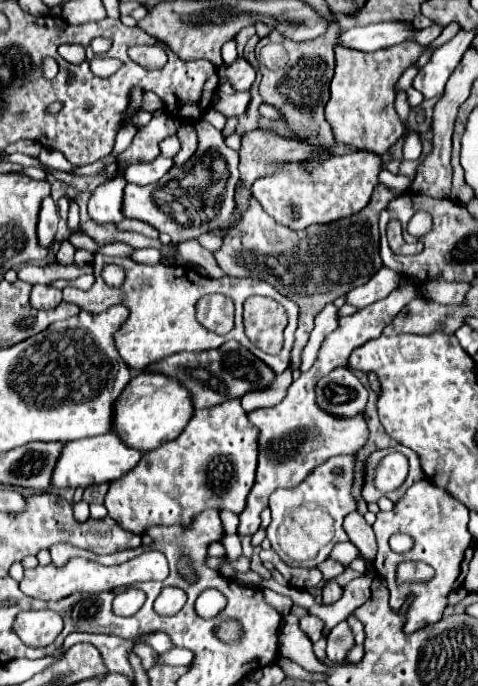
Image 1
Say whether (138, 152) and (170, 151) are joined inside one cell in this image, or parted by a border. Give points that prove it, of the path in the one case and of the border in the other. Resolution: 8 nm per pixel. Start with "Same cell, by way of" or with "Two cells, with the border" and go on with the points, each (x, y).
Two cells, with the border (159, 156), (158, 144), (162, 140), (164, 140), (164, 138), (178, 134)

